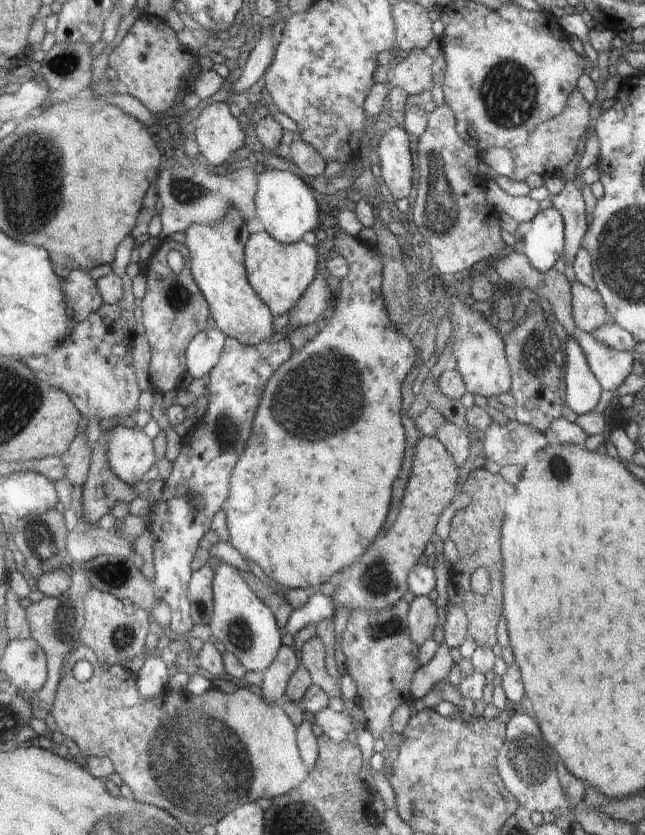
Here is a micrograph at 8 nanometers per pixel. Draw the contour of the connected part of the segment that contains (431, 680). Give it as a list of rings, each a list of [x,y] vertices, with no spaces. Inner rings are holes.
[[[440,640],[434,658],[428,664],[418,667],[413,674],[410,690],[414,700],[423,698],[437,682],[444,682],[452,670],[452,664],[449,648]]]

